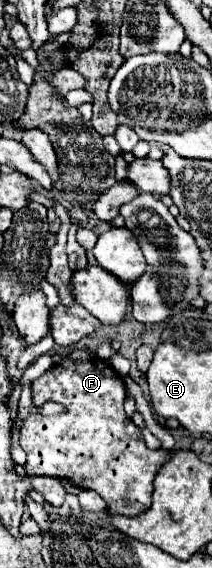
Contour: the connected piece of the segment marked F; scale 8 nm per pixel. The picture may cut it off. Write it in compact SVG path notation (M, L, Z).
M63 360L33 380L31 392L35 406L53 400L65 406L65 412L59 416L31 414L25 420L21 428L21 448L27 454L25 472L29 476L65 478L77 488L95 490L103 496L113 516L145 512L151 506L153 478L171 460L173 450L147 448L139 428L123 410L127 392L119 374L103 360Z

